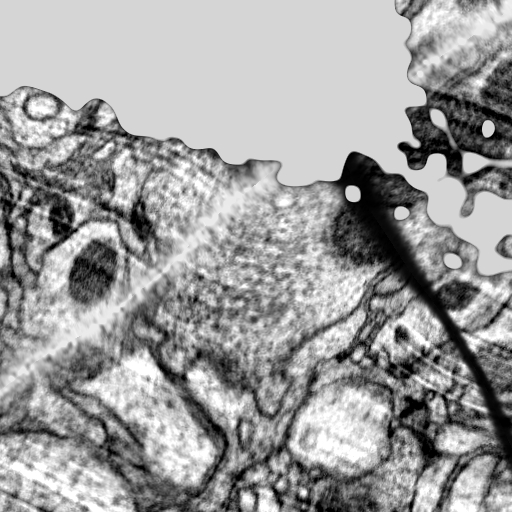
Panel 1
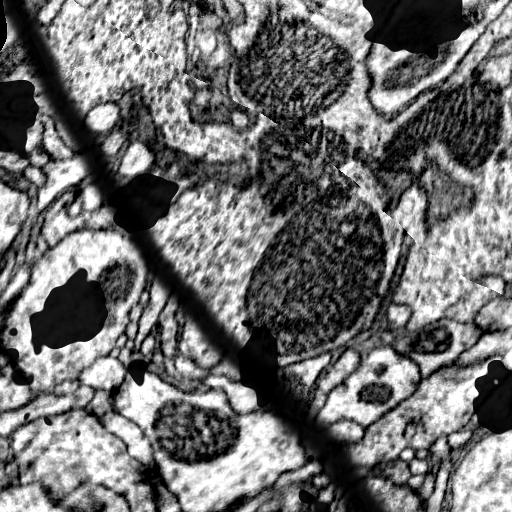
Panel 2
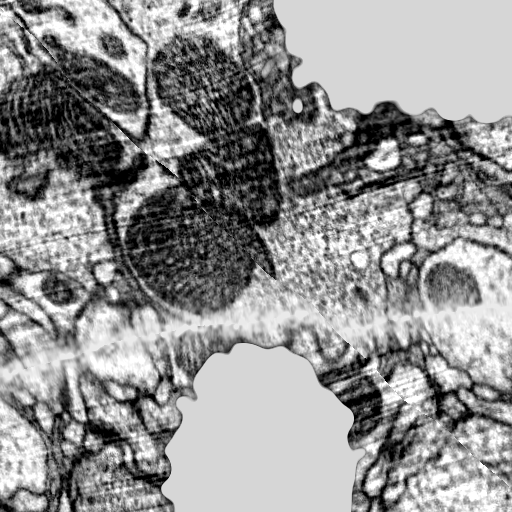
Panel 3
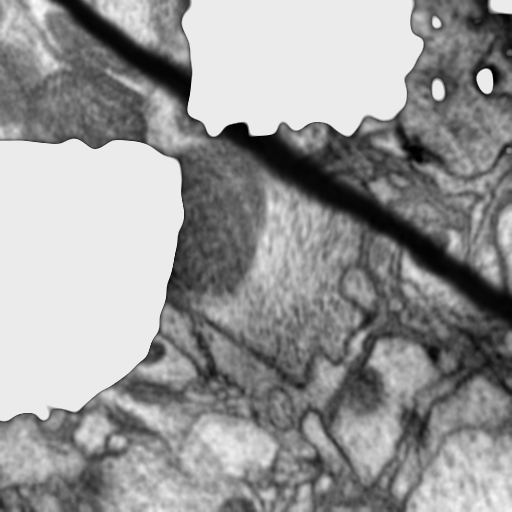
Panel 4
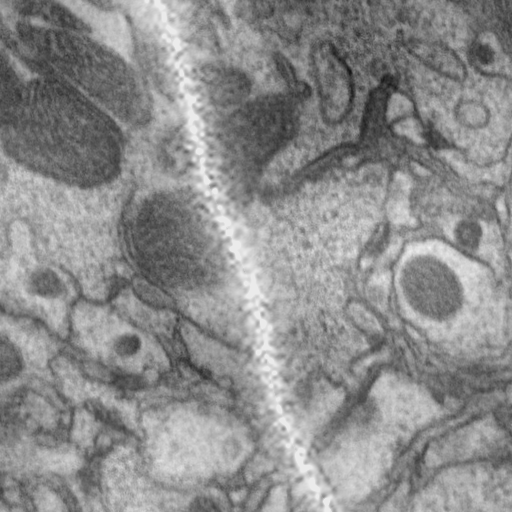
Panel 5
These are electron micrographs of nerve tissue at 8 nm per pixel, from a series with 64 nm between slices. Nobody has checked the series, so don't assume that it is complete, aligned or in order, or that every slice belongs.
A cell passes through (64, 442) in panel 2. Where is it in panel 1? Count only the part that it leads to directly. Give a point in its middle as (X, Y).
(44, 405)

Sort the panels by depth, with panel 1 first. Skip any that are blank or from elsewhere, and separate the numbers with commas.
1, 5, 4, 3, 2

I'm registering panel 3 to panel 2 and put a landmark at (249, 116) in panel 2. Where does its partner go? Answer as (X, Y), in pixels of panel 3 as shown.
(269, 121)

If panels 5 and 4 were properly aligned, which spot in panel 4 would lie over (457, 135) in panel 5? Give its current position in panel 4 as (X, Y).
(445, 149)

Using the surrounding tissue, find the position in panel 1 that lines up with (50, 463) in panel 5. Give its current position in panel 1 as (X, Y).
(469, 444)

